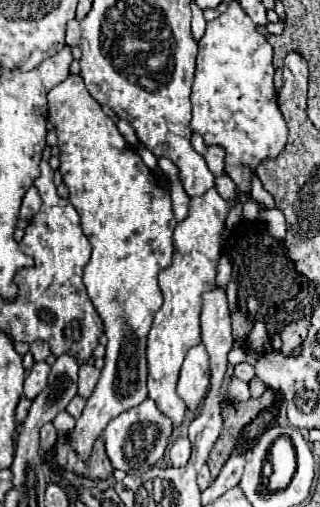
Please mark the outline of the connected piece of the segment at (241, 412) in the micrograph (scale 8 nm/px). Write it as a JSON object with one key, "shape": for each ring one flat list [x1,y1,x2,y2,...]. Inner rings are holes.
{"shape":[[268,389,260,399,248,399,244,403,228,403,222,409,224,427,222,427,220,439,216,441,216,445,212,447,210,457,208,457,208,467,210,467,212,479,218,477,222,465,228,461,230,451,234,449,242,427,248,425,264,407,270,407,272,401,274,401,274,393]]}

